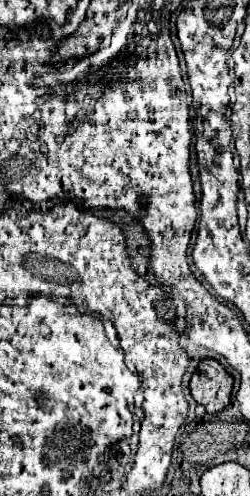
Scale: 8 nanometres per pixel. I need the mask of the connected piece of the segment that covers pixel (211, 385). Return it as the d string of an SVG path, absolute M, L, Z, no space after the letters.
M202 359L198 369L206 375L204 377L194 375L190 381L194 401L202 405L206 413L218 413L224 407L228 407L234 377L214 359Z

